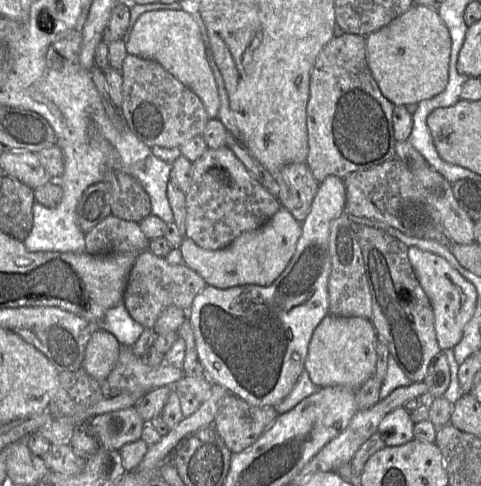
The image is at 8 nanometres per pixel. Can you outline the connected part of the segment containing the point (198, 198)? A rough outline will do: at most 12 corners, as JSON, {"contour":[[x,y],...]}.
{"contour":[[228,146],[192,163],[185,237],[223,249],[281,207]]}

